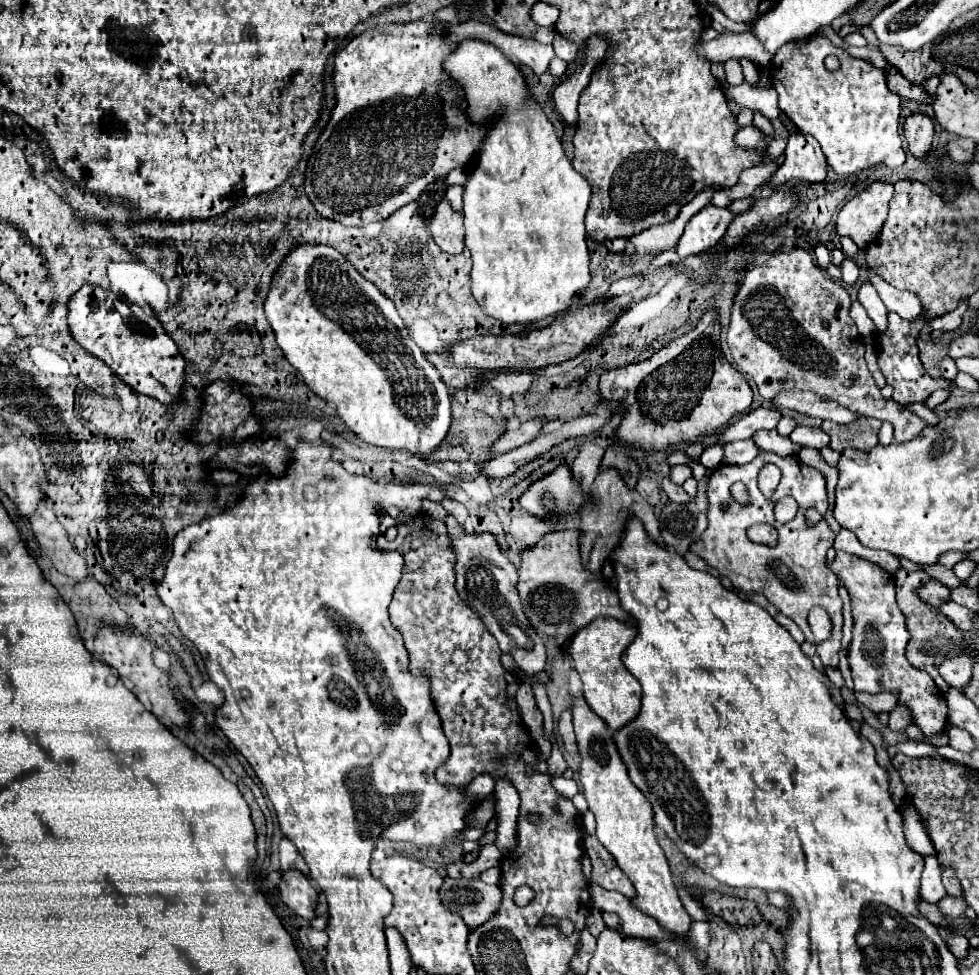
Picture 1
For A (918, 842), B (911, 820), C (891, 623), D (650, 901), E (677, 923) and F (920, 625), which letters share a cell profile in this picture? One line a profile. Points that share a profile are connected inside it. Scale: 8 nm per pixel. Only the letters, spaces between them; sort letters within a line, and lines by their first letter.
A B
C
D E
F

